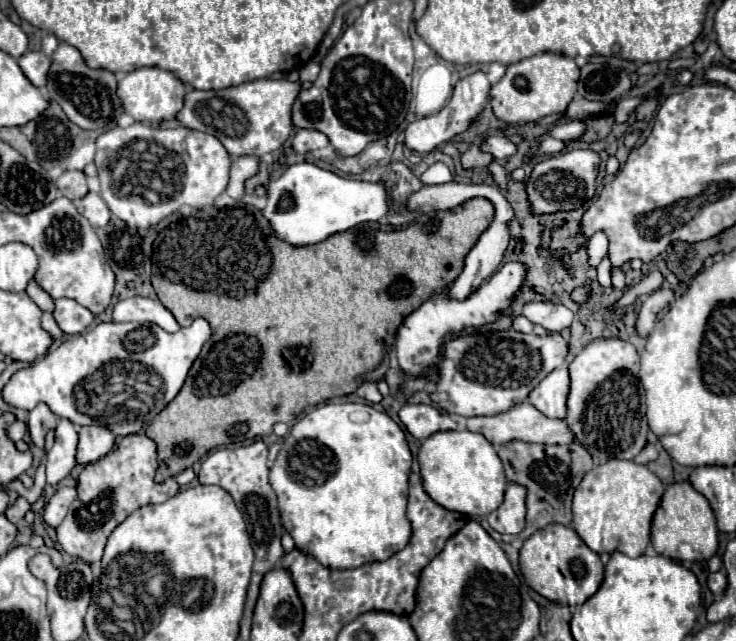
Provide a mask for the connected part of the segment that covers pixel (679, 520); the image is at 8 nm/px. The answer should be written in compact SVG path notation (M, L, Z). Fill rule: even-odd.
M690 482L672 484L666 488L662 502L652 520L652 546L660 556L668 556L676 562L702 562L710 560L718 550L716 518L708 500L696 492Z

